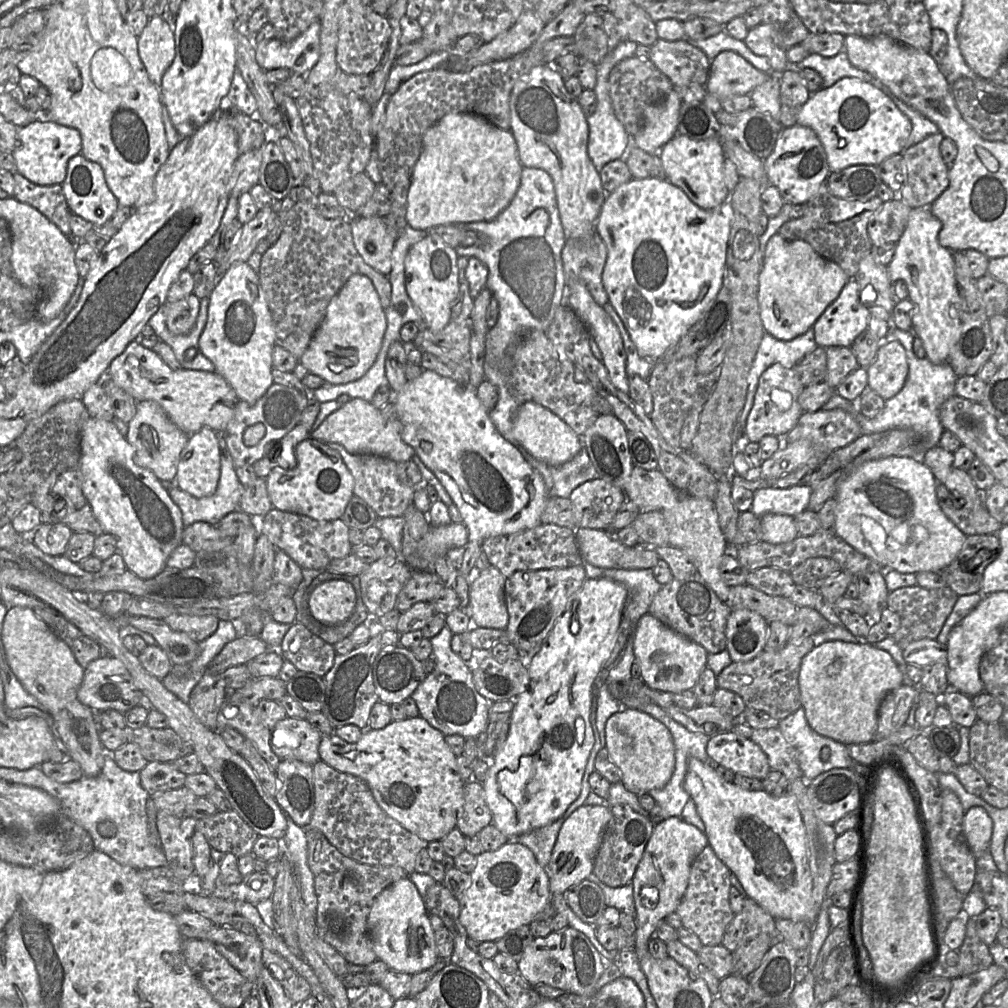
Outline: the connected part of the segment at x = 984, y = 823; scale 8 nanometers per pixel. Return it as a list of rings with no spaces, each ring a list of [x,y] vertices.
[[[972,807],[964,812],[963,830],[966,842],[975,858],[989,851],[993,822],[981,807]]]

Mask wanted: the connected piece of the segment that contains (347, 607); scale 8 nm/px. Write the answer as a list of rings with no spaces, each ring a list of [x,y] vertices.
[[[327,579],[308,597],[311,615],[324,624],[340,624],[350,618],[356,605],[356,593],[347,581]]]

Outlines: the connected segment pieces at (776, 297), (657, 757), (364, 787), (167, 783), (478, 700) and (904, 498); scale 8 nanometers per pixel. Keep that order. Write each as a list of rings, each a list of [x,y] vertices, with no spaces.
[[[779,234],[773,235],[767,242],[759,274],[758,303],[766,333],[787,341],[812,329],[850,279],[838,264],[818,255],[805,241],[787,241]]]
[[[635,708],[613,714],[605,723],[605,746],[611,760],[620,769],[621,782],[636,795],[664,788],[674,773],[675,745],[668,728]]]
[[[321,759],[312,765],[312,768],[315,807],[309,825],[302,828],[318,829],[344,856],[359,863],[373,866],[398,866],[403,868],[408,875],[415,872],[417,855],[422,848],[427,847],[428,842],[408,831],[387,815],[377,804],[368,785],[361,778],[338,771]]]
[[[148,762],[139,772],[142,787],[150,794],[184,786],[186,774],[172,762]]]
[[[445,625],[430,639],[436,666],[411,697],[416,702],[420,717],[444,736],[459,734],[464,738],[476,738],[488,724],[488,710],[492,703],[477,691],[471,667],[451,649],[452,631]]]
[[[909,457],[866,461],[852,469],[839,484],[833,531],[885,570],[914,574],[944,570],[961,551],[967,536],[942,511],[936,494],[937,483],[923,462]]]

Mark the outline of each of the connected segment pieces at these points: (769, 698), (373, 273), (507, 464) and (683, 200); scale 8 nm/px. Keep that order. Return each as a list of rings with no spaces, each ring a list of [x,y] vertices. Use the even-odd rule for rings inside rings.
[[[812,637],[800,642],[788,642],[780,650],[764,649],[747,662],[733,662],[717,675],[717,686],[738,694],[747,708],[762,710],[779,721],[802,708],[799,672],[803,658],[815,647]]]
[[[296,185],[281,202],[273,202],[282,231],[277,242],[262,255],[258,273],[274,324],[275,345],[289,351],[298,362],[321,324],[329,302],[352,275],[362,274],[372,281],[384,310],[389,307],[392,294],[388,276],[369,266],[358,253],[350,219],[322,217],[317,197],[308,187]]]
[[[424,370],[415,380],[408,381],[403,389],[394,393],[397,419],[402,425],[402,439],[412,446],[421,461],[434,473],[457,506],[468,530],[462,566],[459,572],[469,588],[475,581],[476,560],[483,542],[490,537],[509,535],[541,525],[541,515],[549,499],[541,474],[532,467],[521,452],[498,432],[489,413],[480,402],[477,387],[462,385]]]
[[[631,179],[607,195],[596,232],[607,247],[602,283],[640,357],[659,360],[699,320],[723,286],[733,208],[731,193],[717,208],[704,210],[668,180]]]

